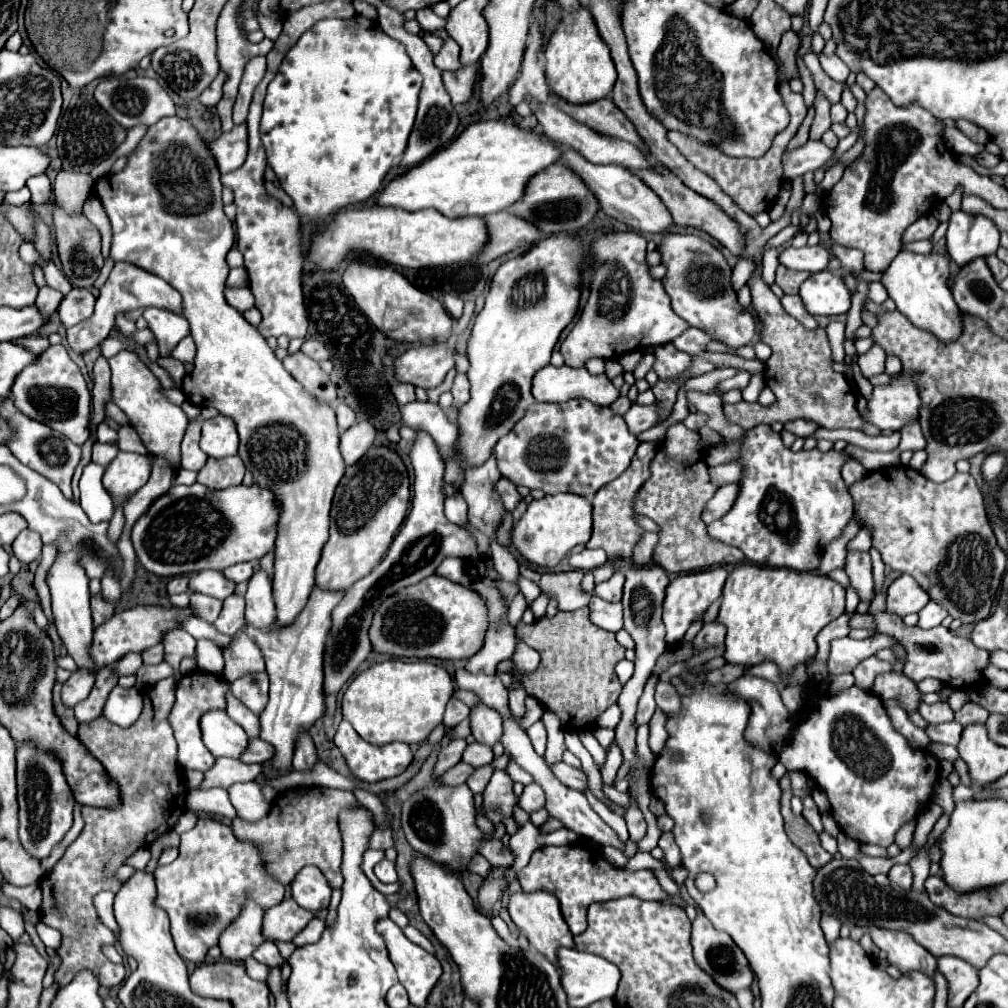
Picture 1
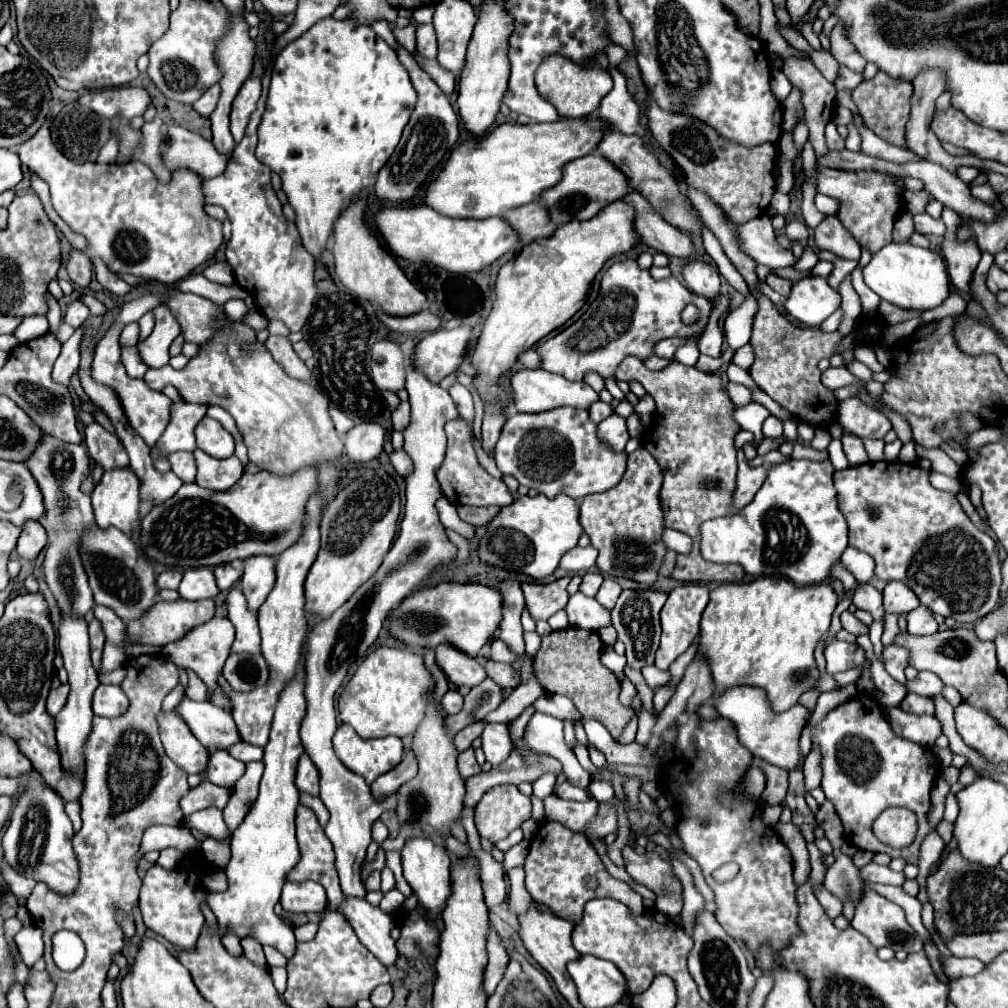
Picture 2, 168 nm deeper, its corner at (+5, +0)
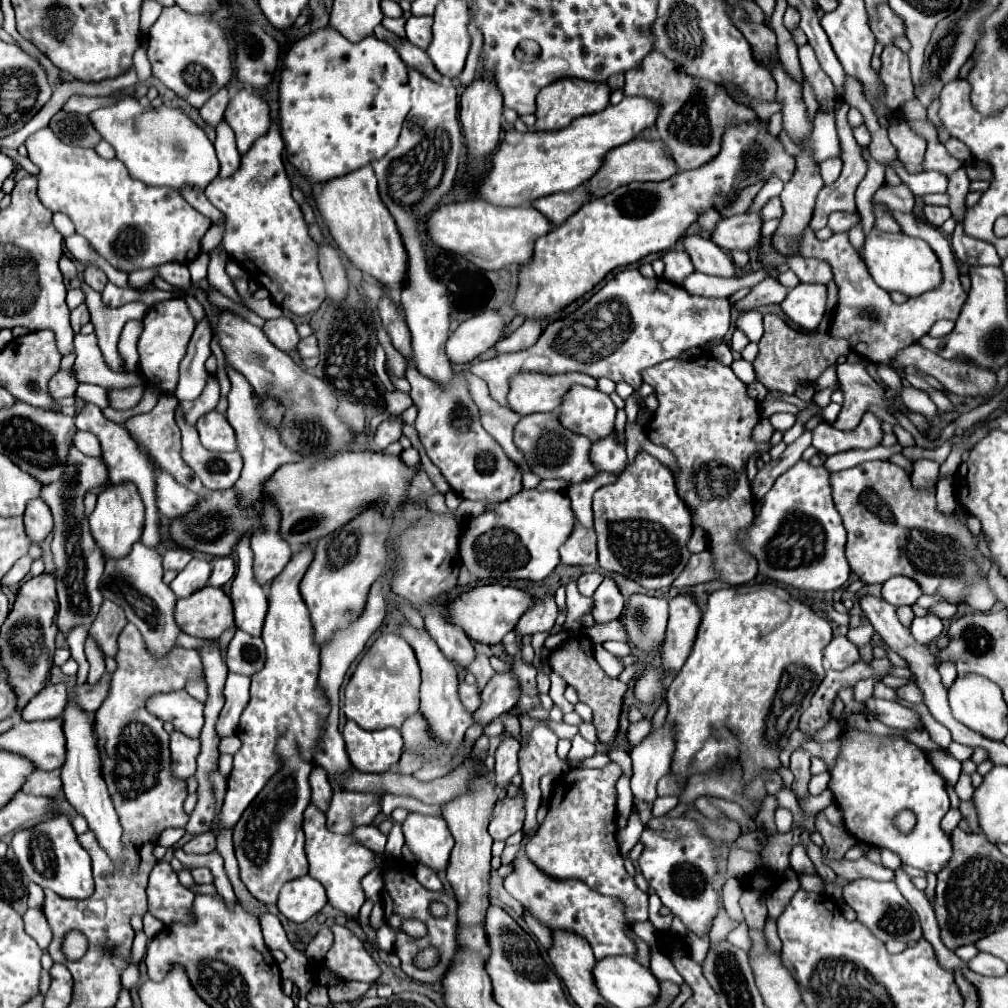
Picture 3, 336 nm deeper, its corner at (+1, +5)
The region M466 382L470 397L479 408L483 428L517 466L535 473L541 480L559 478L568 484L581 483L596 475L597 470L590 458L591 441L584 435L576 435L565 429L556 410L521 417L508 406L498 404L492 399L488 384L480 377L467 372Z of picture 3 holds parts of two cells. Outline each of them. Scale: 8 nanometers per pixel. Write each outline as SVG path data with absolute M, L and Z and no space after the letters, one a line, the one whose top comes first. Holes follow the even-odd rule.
M467 372L466 382L473 402L476 402L480 411L481 424L490 437L497 441L504 449L505 454L522 469L528 468L524 453L516 447L514 442L515 426L521 416L508 406L498 404L492 399L488 384L480 377Z
M556 410L521 417L515 426L514 442L526 457L527 470L535 473L541 480L559 478L568 484L581 483L597 473L590 458L591 441L584 435L576 435L565 429L559 421Z

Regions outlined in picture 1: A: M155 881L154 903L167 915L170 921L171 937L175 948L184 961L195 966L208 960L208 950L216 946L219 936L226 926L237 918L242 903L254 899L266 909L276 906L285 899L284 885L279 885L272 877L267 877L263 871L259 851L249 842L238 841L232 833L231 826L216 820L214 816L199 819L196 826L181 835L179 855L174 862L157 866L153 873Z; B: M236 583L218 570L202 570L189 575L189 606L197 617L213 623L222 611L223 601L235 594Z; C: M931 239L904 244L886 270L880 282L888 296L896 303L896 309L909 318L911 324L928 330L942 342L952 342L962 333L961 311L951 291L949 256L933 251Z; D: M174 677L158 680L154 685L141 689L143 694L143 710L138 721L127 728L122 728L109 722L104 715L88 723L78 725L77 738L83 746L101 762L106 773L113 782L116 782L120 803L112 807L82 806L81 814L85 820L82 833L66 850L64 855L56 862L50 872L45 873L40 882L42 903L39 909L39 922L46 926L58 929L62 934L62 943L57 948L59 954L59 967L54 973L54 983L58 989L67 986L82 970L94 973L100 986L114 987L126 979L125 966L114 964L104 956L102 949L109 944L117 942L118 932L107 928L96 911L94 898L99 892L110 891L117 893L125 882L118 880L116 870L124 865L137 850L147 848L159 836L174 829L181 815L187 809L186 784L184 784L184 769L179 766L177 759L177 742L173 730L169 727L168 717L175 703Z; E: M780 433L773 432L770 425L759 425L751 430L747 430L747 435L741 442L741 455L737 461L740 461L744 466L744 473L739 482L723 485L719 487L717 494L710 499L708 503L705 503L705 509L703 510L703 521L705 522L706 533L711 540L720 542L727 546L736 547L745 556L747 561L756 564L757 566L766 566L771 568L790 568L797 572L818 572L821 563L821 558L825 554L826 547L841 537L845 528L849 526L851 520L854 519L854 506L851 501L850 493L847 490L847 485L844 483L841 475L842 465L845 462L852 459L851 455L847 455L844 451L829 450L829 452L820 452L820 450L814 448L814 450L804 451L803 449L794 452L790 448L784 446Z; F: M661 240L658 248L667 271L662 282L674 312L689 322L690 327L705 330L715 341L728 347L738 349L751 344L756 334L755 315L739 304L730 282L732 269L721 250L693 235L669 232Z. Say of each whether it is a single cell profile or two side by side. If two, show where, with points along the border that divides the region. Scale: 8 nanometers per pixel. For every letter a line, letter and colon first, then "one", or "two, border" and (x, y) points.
A: one
B: two, border (189, 593), (201, 593), (222, 601)
C: two, border (904, 248), (918, 253), (932, 251)
D: one
E: two, border (739, 482), (739, 491), (733, 506), (722, 517), (705, 525)
F: one

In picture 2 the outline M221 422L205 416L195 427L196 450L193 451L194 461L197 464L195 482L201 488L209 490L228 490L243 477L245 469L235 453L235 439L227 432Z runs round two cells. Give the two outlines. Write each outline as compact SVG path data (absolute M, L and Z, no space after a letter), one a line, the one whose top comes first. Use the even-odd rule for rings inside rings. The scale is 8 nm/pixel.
M205 416L195 427L196 448L200 448L213 458L230 458L235 453L235 439L221 422Z
M196 448L193 454L197 464L195 482L201 488L228 490L243 477L245 469L235 455L224 459L213 458L200 448Z

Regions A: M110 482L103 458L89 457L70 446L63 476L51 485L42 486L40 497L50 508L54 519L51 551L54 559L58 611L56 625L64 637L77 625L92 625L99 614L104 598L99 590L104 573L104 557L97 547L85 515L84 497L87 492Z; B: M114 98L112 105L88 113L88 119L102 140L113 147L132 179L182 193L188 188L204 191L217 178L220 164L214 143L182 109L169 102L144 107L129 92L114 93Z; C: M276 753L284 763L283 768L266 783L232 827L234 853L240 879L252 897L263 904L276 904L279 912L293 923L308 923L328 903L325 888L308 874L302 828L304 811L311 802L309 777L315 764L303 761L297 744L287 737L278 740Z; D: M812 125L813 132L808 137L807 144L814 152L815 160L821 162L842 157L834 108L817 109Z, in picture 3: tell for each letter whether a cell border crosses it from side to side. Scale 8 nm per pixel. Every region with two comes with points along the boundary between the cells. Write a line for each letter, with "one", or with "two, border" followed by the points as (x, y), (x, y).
A: one
B: one
C: two, border (308, 874), (289, 880), (280, 889), (275, 901), (276, 903)
D: one

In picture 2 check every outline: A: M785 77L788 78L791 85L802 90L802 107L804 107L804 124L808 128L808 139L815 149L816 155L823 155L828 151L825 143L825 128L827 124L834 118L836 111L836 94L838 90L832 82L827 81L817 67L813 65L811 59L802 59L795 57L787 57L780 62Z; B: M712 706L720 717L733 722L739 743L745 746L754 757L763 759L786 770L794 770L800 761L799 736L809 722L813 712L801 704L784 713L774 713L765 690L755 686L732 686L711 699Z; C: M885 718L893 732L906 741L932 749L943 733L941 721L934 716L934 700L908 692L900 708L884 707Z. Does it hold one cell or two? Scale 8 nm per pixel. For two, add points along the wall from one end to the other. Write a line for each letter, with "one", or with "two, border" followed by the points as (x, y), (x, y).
A: one
B: one
C: two, border (899, 709), (910, 713), (933, 715)

